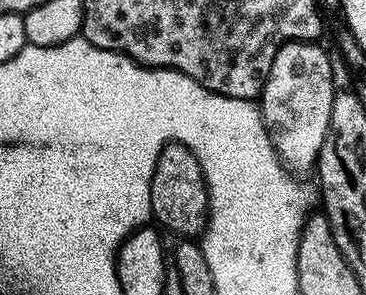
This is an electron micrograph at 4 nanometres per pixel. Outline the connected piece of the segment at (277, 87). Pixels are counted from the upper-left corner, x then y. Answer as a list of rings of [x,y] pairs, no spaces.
[[[293,42],[283,44],[270,66],[266,101],[272,107],[272,120],[270,116],[270,131],[273,135],[272,145],[279,152],[281,160],[290,165],[291,171],[296,174],[313,171],[319,148],[323,146],[327,136],[328,123],[330,122],[331,102],[334,85],[331,78],[331,62],[329,53],[320,49],[316,42]]]

